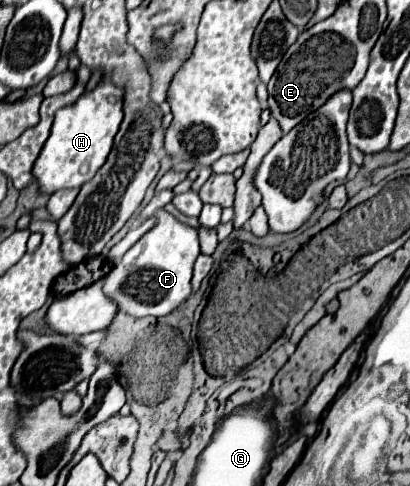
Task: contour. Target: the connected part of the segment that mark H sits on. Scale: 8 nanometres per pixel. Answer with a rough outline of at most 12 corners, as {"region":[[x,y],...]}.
{"region":[[110,78],[58,110],[34,164],[42,192],[100,170],[124,116]]}

